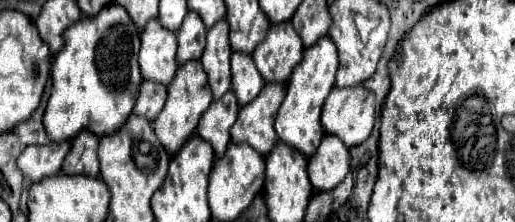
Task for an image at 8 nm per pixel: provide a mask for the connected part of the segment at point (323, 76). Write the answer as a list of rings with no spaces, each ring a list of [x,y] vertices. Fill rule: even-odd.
[[[324,36],[322,40],[318,40],[318,44],[314,44],[314,48],[306,48],[302,56],[302,64],[294,68],[294,72],[290,74],[290,80],[286,82],[286,100],[282,102],[276,114],[274,130],[284,144],[298,148],[308,158],[316,152],[324,136],[324,130],[320,124],[320,108],[334,86],[336,70],[338,70],[338,54],[336,54],[334,42],[328,36]]]

